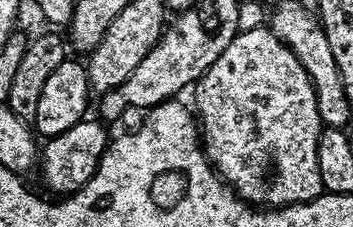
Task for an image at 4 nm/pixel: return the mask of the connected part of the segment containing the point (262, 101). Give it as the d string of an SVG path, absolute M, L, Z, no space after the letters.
M262 25L253 30L238 32L231 40L231 44L227 44L227 48L223 48L223 56L219 56L219 60L215 60L215 64L211 64L211 68L207 68L207 72L201 77L200 82L196 83L196 90L195 114L199 119L199 129L203 135L205 156L212 162L213 169L232 186L238 196L257 208L280 208L282 206L294 206L296 202L309 202L322 193L323 187L319 176L319 164L317 163L317 145L321 139L323 123L319 116L313 81L307 76L303 64L299 64L295 52L291 52L288 44L280 36L273 33L272 29Z

